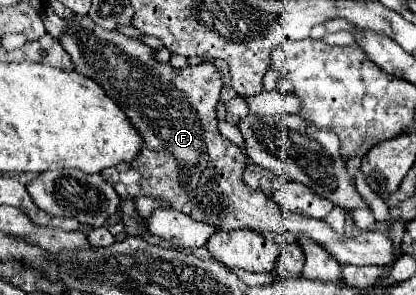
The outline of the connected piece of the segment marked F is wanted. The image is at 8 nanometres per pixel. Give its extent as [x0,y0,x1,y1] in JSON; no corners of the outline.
[59,16,397,268]

